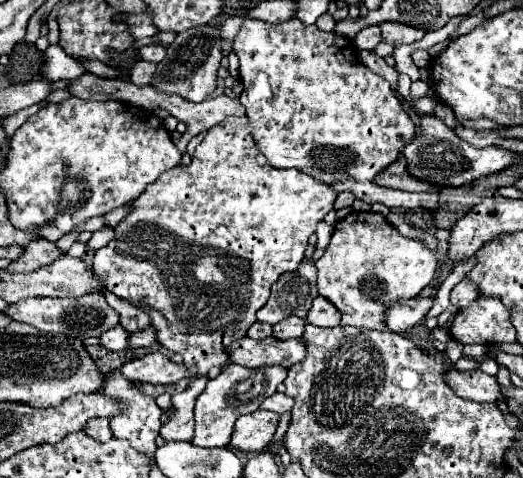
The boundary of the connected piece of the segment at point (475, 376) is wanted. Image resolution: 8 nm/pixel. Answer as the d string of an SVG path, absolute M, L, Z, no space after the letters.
M446 369L446 383L454 389L458 397L464 397L464 399L468 397L470 401L478 401L478 403L504 401L498 389L496 377L490 377L480 369L472 369L472 371Z

